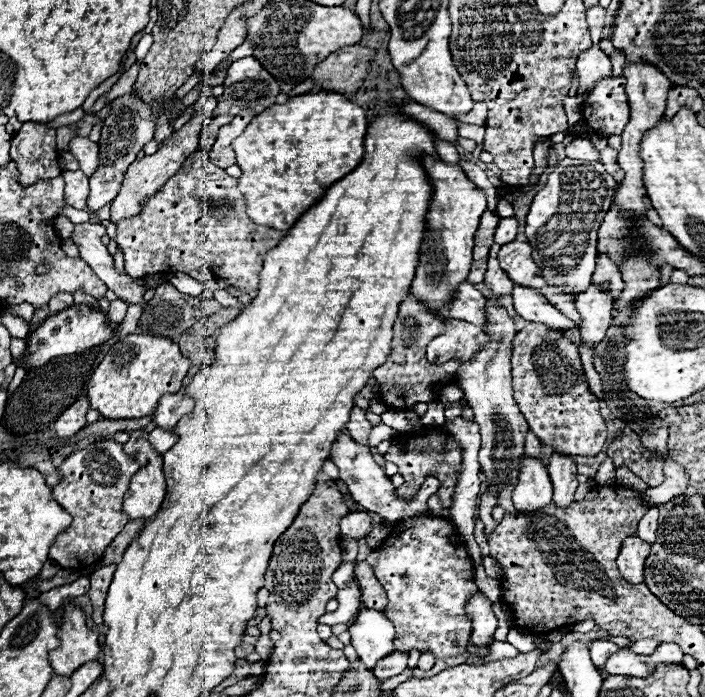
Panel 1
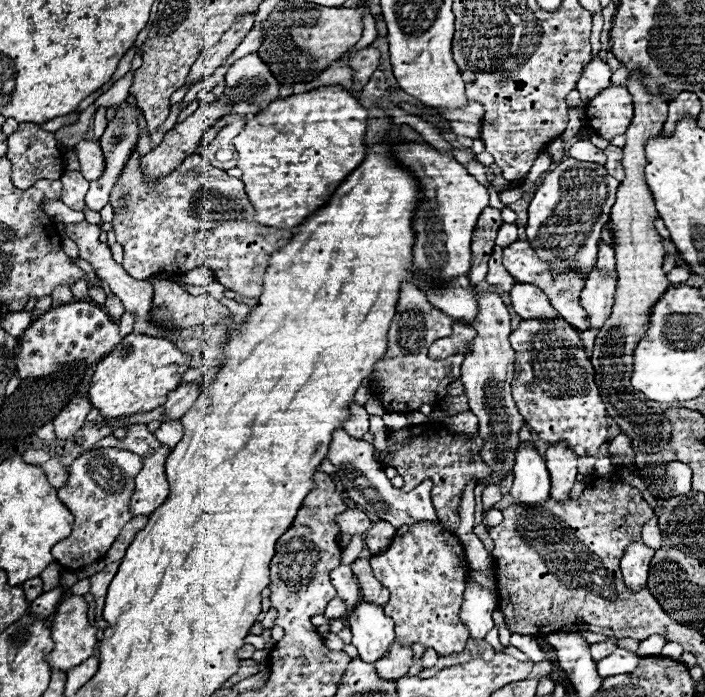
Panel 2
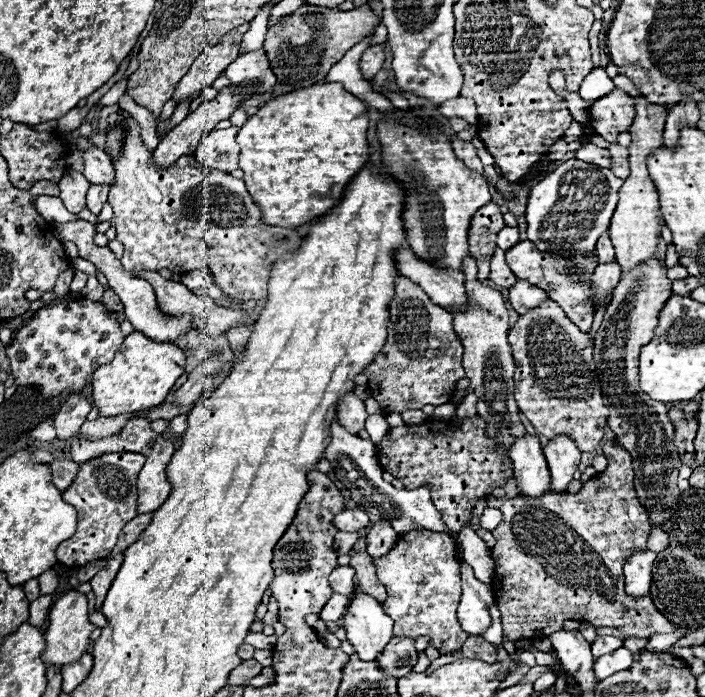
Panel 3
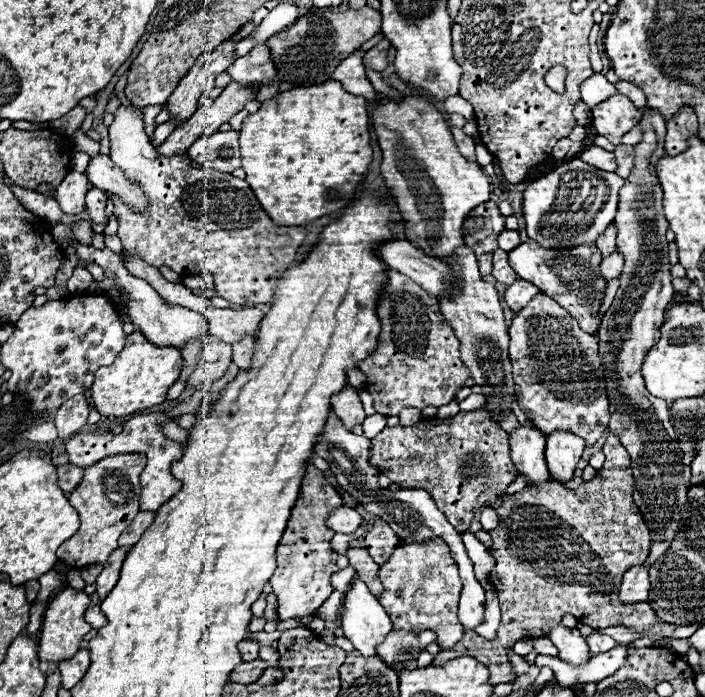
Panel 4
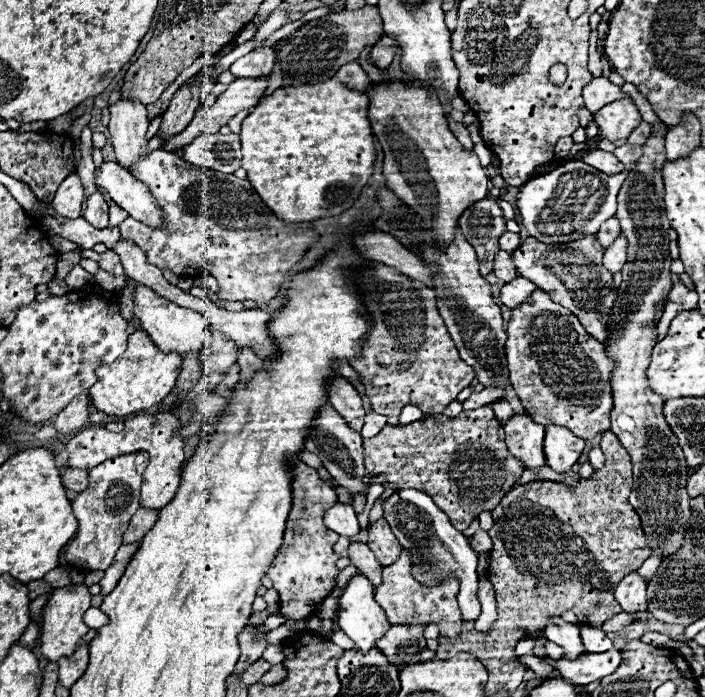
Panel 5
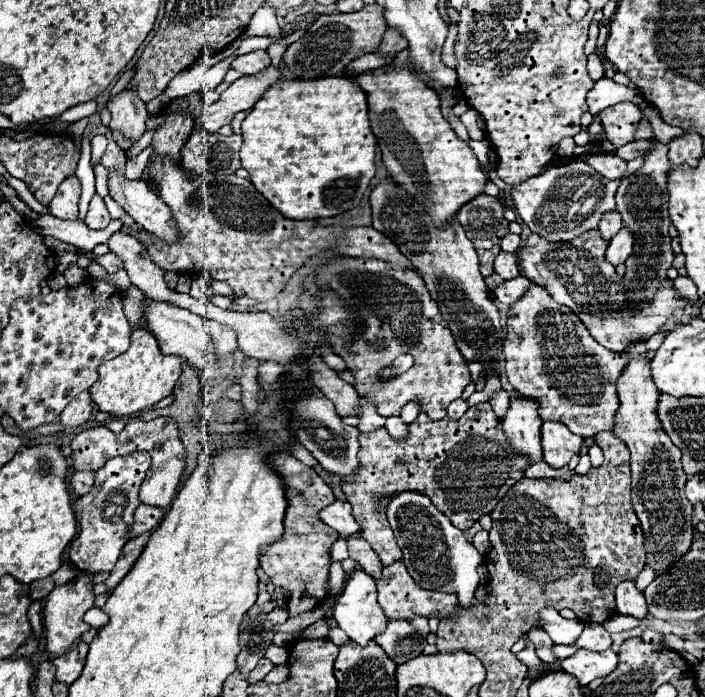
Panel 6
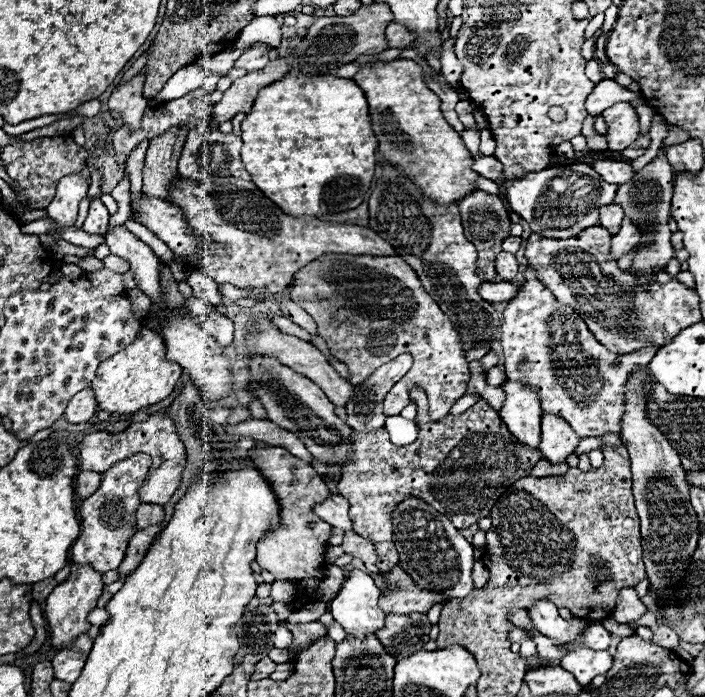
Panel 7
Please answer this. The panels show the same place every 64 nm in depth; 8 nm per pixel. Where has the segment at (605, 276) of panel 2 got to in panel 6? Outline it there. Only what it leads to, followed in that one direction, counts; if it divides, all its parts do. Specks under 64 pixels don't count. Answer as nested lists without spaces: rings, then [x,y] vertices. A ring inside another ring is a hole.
[[[624,226],[608,244],[606,250],[606,260],[610,260],[610,264],[618,266],[620,262],[626,262],[626,258],[632,254],[632,246],[634,246],[634,234]]]

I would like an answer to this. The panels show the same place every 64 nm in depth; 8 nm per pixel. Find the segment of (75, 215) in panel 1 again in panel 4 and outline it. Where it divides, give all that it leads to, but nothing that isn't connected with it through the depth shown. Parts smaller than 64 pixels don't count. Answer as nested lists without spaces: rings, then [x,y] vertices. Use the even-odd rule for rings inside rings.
[[[4,178],[4,182],[12,188],[14,196],[22,202],[22,206],[24,206],[26,210],[34,212],[36,216],[40,216],[40,218],[44,218],[44,220],[48,220],[48,222],[58,224],[58,220],[60,220],[60,216],[62,216],[64,212],[58,208],[58,202],[56,202],[54,198],[42,196],[42,194],[34,194],[34,190],[22,188],[22,186],[14,184],[14,182],[8,180],[8,178]]]

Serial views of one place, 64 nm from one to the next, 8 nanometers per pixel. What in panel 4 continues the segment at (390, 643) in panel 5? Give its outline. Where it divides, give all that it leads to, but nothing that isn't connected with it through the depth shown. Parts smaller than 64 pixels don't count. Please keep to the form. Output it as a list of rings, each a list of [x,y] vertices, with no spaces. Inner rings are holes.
[[[392,630],[384,642],[378,646],[376,654],[390,666],[390,668],[410,668],[416,664],[420,654],[420,644],[418,644],[418,634],[408,632],[408,630]]]

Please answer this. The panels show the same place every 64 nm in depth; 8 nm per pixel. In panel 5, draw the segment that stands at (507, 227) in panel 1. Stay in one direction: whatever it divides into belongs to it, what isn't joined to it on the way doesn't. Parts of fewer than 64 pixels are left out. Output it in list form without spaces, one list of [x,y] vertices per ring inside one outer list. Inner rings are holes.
[[[506,232],[504,236],[500,236],[500,250],[506,250],[506,252],[512,252],[520,246],[520,236],[514,234],[514,232]]]

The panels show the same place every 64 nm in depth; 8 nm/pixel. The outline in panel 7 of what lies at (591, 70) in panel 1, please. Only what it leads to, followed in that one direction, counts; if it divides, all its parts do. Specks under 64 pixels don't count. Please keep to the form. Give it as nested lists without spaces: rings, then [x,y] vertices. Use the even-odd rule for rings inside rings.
[[[602,80],[594,86],[592,94],[586,100],[586,110],[590,116],[600,116],[602,110],[618,104],[618,102],[630,102],[632,106],[638,106],[642,102],[640,94],[626,90],[624,86],[616,84],[614,80]]]

